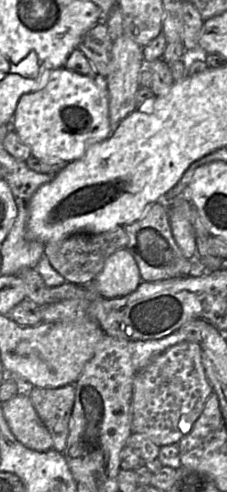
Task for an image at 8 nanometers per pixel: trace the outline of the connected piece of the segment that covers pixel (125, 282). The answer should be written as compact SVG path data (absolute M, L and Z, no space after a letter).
M126 249L113 253L93 281L95 291L106 299L124 297L142 282L137 263Z

